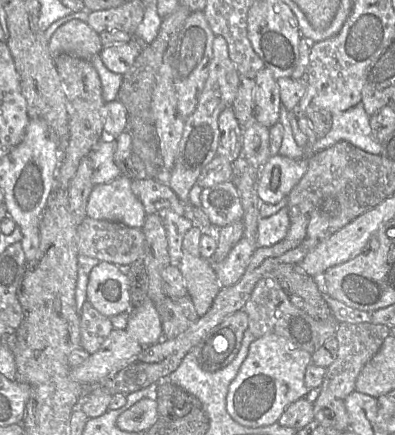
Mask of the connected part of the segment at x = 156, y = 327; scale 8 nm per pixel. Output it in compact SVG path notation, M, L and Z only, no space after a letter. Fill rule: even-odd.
M145 299L141 305L129 310L126 330L143 347L163 339L161 318L151 300Z

